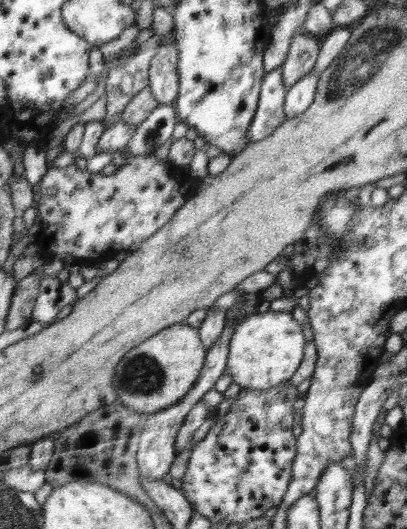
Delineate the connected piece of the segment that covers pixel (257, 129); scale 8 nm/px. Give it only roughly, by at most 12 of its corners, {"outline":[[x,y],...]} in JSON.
{"outline":[[282,67],[265,73],[246,147],[286,120]]}

